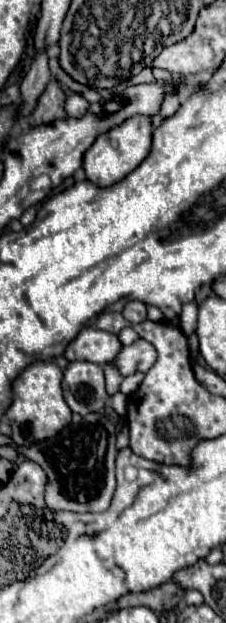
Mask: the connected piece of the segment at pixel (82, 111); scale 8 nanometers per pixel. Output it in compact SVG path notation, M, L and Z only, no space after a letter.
M72 93L68 99L66 99L66 115L68 117L82 117L86 115L90 103L80 95L80 93Z

